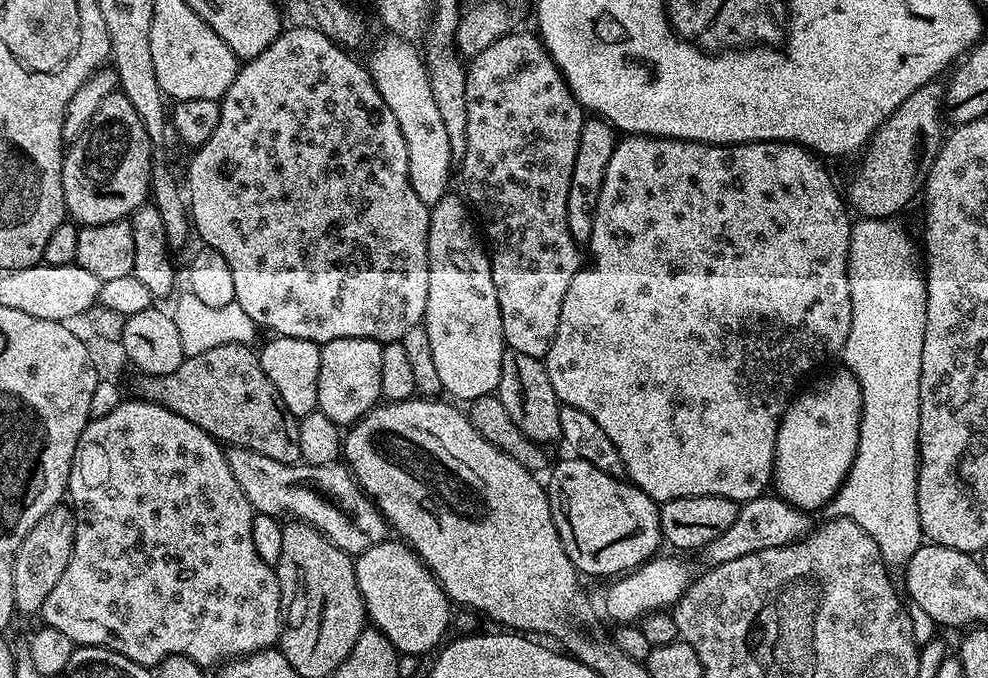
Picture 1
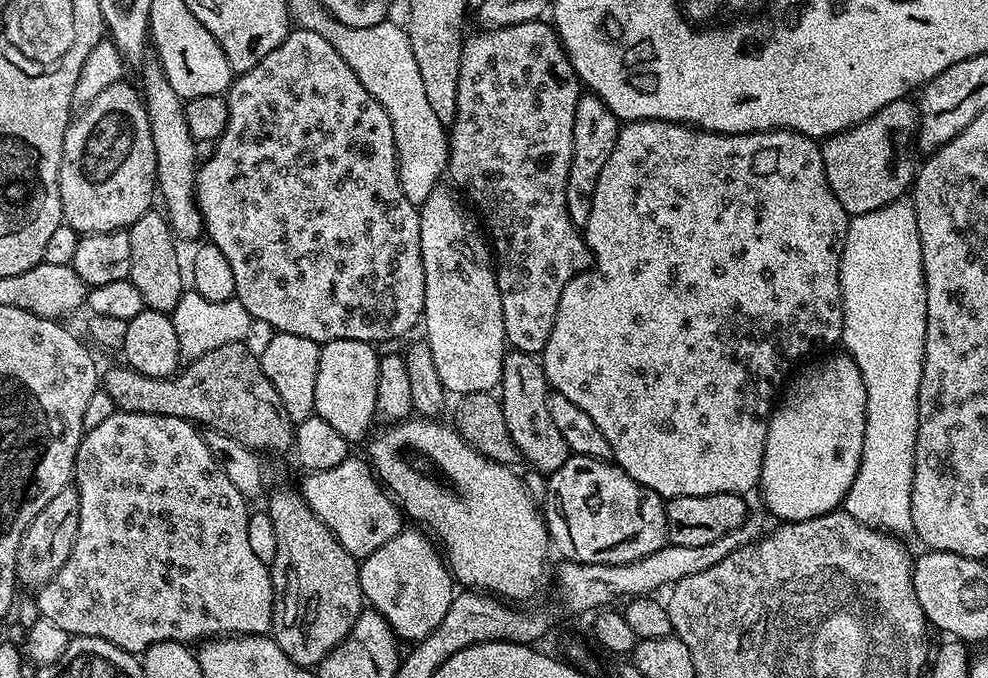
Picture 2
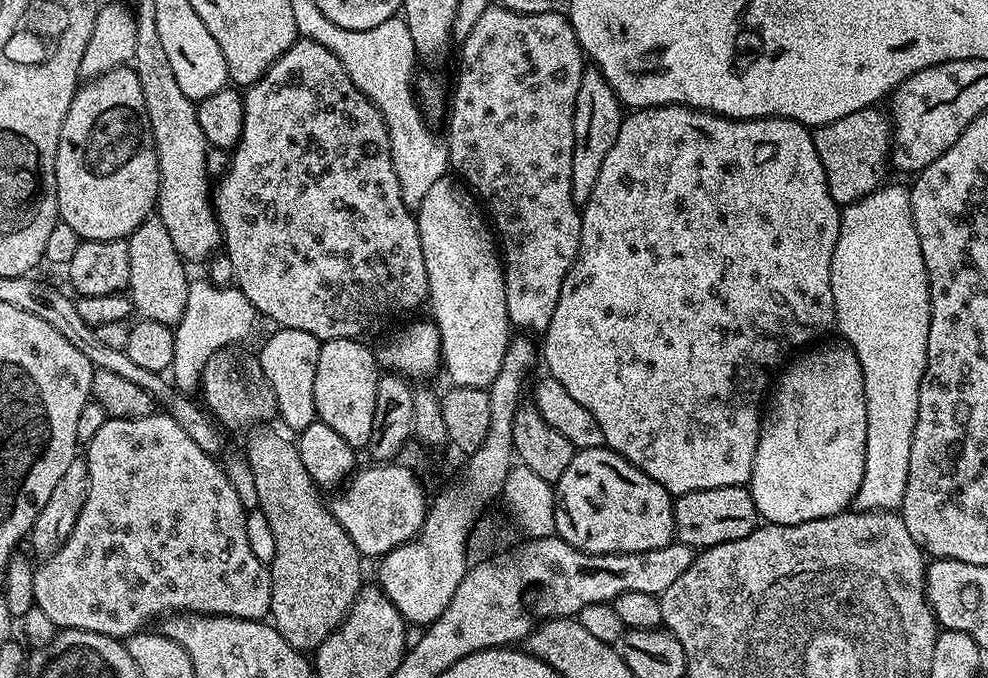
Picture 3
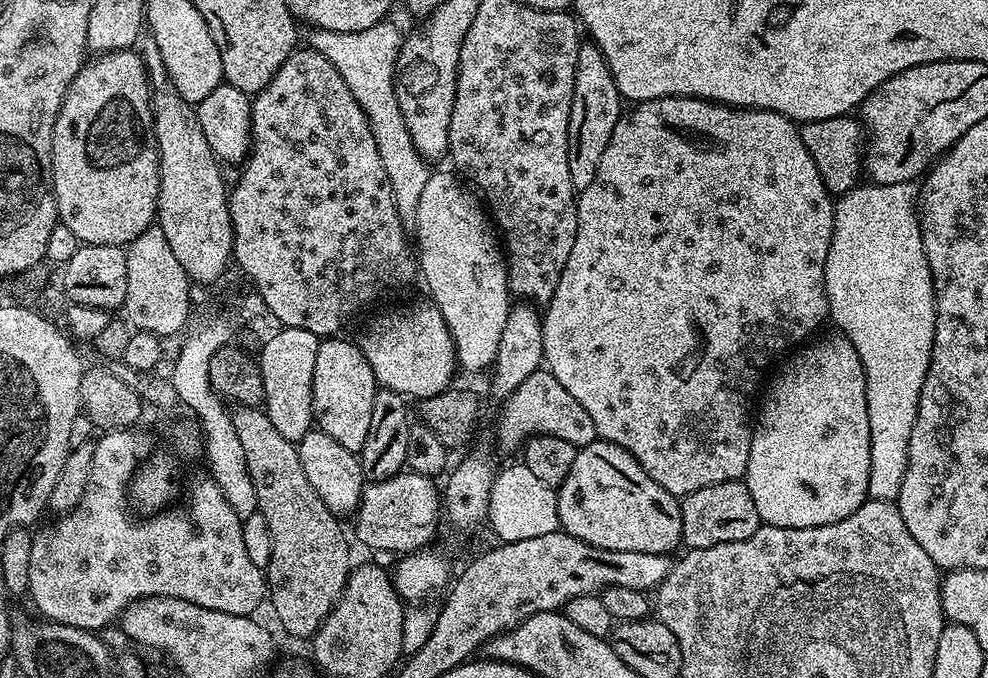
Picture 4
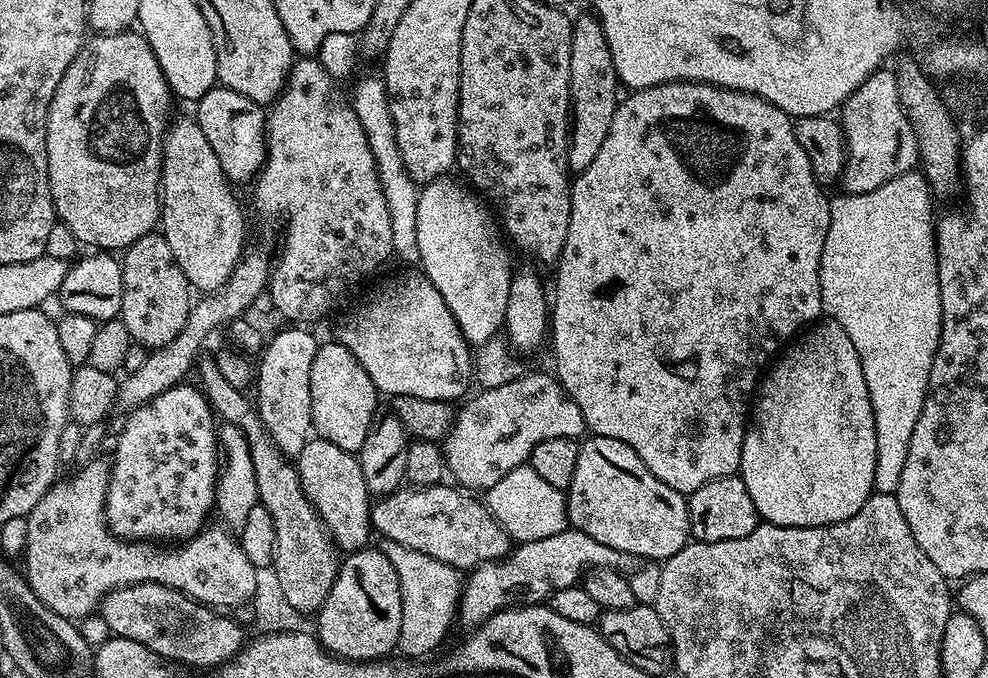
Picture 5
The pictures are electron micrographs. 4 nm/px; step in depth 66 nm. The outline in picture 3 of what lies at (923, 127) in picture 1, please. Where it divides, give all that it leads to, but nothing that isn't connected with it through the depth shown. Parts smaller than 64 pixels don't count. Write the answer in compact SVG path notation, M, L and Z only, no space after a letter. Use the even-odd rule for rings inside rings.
M879 107L863 108L854 114L846 114L846 118L836 119L813 131L812 141L822 162L823 173L826 174L827 188L836 204L842 208L866 198L871 192L881 187L880 179L884 176L884 159L889 159L890 145L894 140L894 128L889 117L880 113Z

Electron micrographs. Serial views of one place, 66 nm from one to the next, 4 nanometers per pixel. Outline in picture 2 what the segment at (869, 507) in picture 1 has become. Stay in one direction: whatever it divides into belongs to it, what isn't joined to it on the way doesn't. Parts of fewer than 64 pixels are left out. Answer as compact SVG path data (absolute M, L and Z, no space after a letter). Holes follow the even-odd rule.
M907 199L870 214L853 216L840 255L840 293L844 307L842 348L858 366L866 386L866 430L860 469L846 494L842 508L858 522L897 538L912 532L910 494L914 486L914 454L918 442L918 390L924 373L926 346L926 286L922 266L922 242L918 238L918 218Z

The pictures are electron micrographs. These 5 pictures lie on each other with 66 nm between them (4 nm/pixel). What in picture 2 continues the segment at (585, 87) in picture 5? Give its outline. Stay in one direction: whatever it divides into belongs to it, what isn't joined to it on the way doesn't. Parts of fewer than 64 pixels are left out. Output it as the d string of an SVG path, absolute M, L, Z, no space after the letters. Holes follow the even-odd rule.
M595 94L581 95L574 114L574 150L566 186L566 210L581 230L588 224L590 206L594 206L594 186L598 186L598 174L602 174L602 166L606 166L610 150L614 150L614 142L618 142L621 127L621 121L608 109L606 102L602 102Z

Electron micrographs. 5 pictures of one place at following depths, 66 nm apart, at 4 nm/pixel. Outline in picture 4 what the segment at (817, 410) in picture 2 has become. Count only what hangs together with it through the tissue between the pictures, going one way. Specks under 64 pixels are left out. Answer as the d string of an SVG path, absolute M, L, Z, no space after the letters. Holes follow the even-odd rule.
M843 334L835 335L813 339L793 351L783 361L784 369L767 381L759 397L746 483L764 524L779 528L826 526L850 518L869 499L870 414L866 410L864 367L852 343Z

